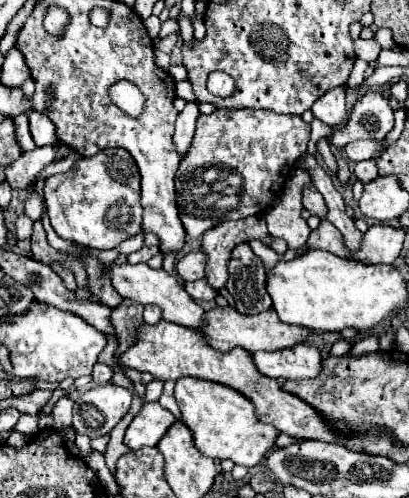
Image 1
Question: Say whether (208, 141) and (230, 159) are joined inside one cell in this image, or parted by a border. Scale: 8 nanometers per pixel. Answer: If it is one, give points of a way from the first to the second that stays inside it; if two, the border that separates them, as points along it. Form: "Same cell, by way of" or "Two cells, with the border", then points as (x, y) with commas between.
Same cell, by way of (211, 161)

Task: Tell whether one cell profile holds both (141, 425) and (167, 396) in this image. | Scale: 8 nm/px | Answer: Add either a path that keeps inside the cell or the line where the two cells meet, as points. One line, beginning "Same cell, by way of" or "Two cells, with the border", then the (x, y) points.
Two cells, with the border (158, 401), (164, 408), (167, 408), (170, 412), (172, 412), (172, 414), (177, 418), (177, 421)

